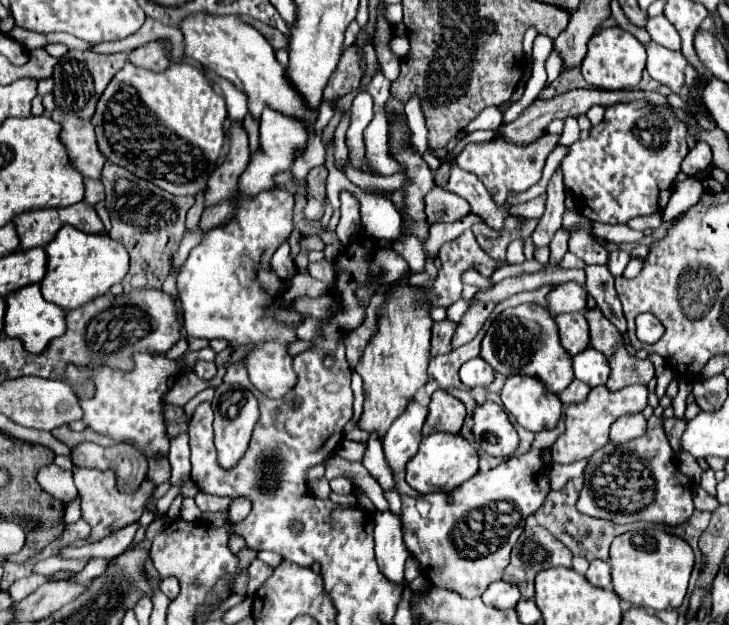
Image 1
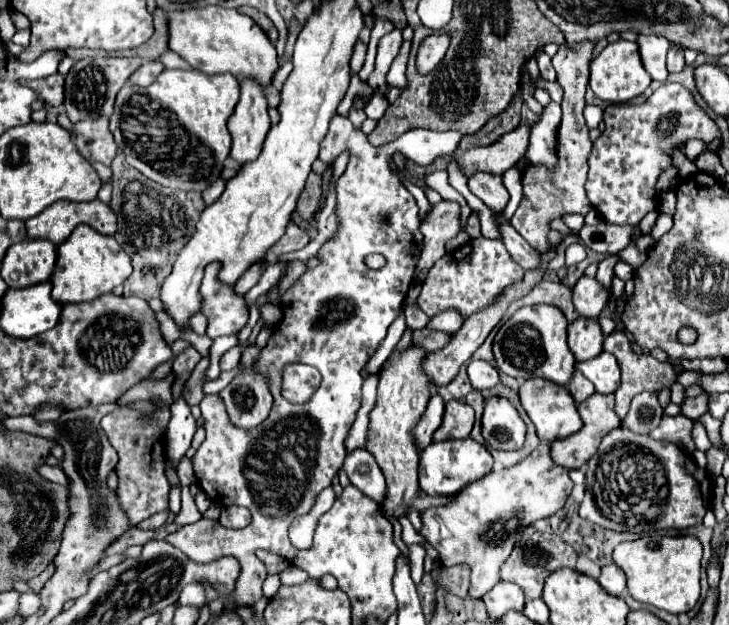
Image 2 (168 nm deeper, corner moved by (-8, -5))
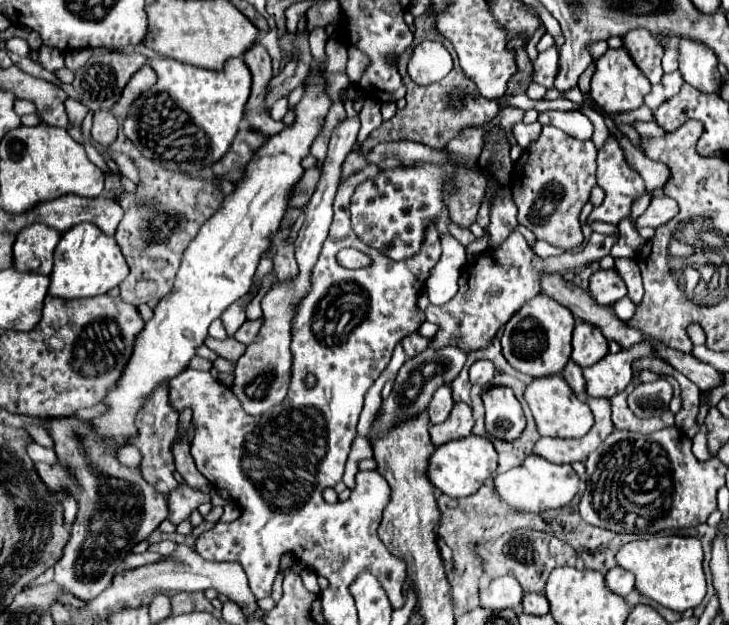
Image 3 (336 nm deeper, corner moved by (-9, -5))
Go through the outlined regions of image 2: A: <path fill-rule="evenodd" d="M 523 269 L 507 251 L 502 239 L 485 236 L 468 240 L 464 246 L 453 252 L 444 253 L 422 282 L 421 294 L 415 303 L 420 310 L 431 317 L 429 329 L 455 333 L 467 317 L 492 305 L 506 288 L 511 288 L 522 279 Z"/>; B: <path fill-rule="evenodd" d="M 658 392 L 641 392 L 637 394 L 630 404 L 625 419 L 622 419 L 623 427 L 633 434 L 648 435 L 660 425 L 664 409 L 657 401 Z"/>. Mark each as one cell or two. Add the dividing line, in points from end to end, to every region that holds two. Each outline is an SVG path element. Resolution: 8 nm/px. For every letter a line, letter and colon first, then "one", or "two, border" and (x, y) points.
A: two, border (432, 319), (440, 311), (448, 308), (454, 308), (464, 319)
B: one

